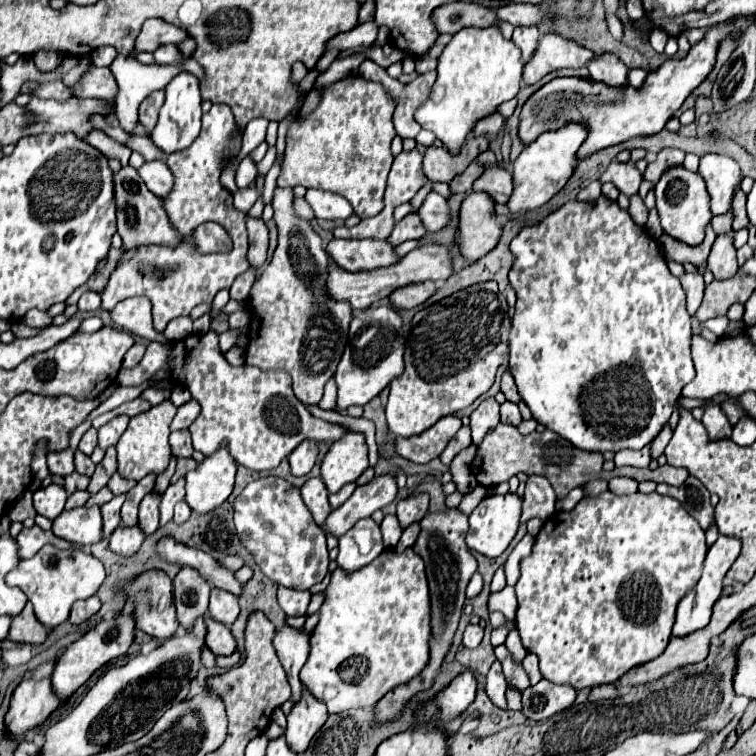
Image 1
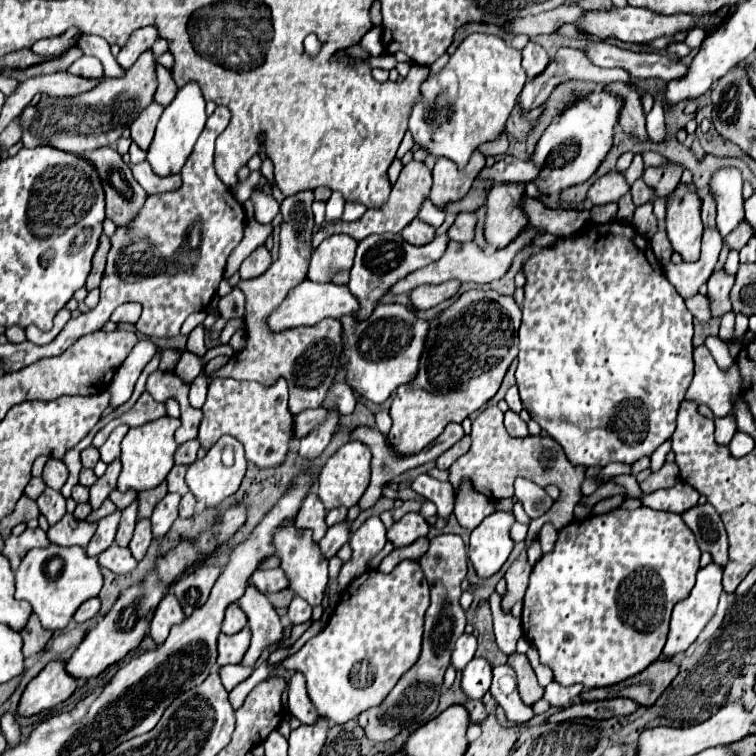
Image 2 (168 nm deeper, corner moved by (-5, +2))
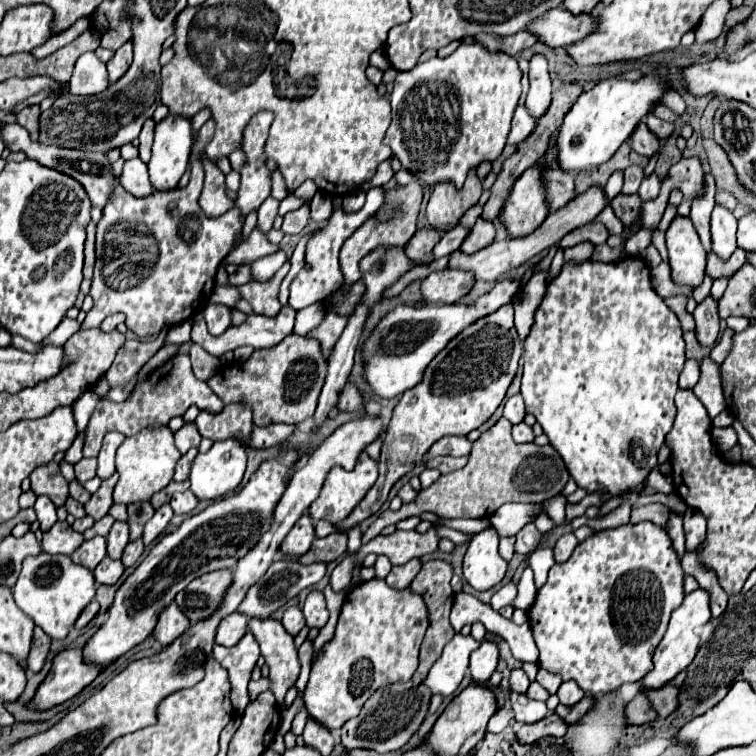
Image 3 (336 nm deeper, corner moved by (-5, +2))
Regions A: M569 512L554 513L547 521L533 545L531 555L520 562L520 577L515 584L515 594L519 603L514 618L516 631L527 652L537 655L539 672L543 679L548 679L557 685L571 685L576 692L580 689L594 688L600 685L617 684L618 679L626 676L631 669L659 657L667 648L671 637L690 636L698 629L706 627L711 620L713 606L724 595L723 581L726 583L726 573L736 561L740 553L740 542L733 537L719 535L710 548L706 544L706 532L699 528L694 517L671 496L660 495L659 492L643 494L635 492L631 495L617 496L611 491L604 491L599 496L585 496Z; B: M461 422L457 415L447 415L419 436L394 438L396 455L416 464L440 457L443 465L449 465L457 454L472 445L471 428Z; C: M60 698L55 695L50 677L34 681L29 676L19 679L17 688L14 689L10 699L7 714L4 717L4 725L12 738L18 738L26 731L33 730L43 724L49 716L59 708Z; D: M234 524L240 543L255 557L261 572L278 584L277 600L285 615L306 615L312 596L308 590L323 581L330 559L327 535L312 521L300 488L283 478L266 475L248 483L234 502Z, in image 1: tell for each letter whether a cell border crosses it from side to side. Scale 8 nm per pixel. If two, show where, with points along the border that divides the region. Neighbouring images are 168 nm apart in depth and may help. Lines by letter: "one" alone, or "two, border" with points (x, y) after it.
A: two, border (708, 548), (699, 570), (698, 580), (677, 603), (675, 619), (671, 625), (672, 635)
B: two, border (462, 426), (444, 447), (440, 456)
C: one
D: two, border (278, 586), (282, 585), (286, 588), (307, 592)

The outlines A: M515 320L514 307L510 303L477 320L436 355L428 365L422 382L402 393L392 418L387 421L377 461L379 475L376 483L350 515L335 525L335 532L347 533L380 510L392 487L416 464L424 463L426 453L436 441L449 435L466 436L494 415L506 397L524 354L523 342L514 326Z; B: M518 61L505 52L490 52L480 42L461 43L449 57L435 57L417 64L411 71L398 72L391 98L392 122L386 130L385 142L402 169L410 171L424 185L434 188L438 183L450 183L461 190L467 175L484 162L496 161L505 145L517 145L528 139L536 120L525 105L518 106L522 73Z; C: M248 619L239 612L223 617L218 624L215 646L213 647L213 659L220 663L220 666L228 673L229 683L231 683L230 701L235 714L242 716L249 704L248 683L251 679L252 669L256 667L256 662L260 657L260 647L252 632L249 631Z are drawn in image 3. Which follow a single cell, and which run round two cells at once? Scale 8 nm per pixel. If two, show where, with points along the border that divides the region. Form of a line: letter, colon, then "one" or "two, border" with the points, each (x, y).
A: one
B: two, border (517, 105), (510, 122), (510, 129), (506, 138), (507, 144)
C: two, border (248, 629), (233, 646), (215, 644)

